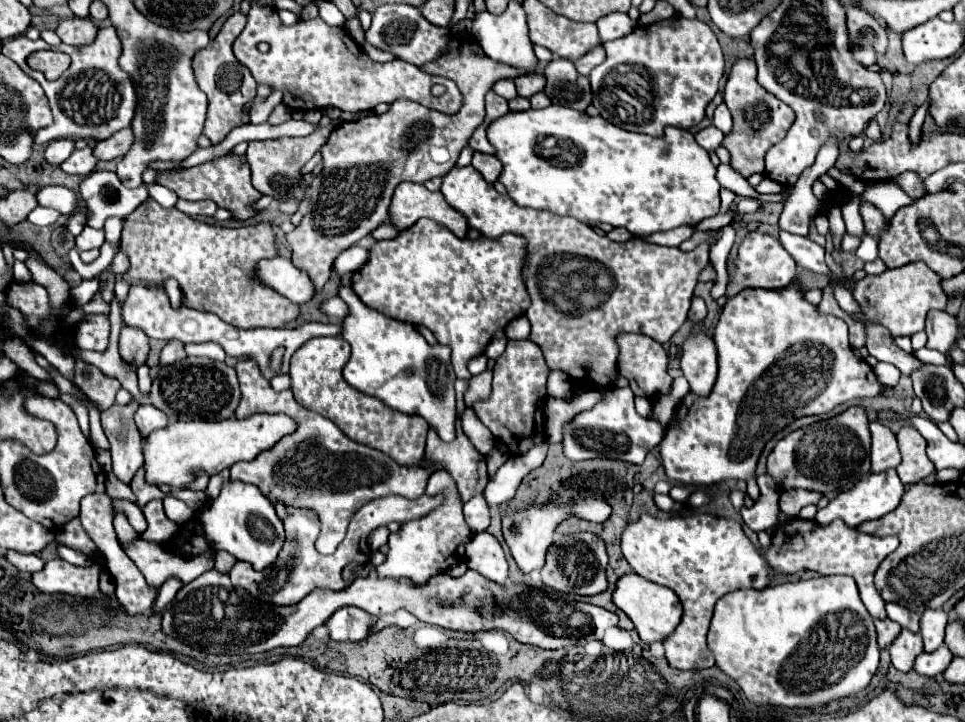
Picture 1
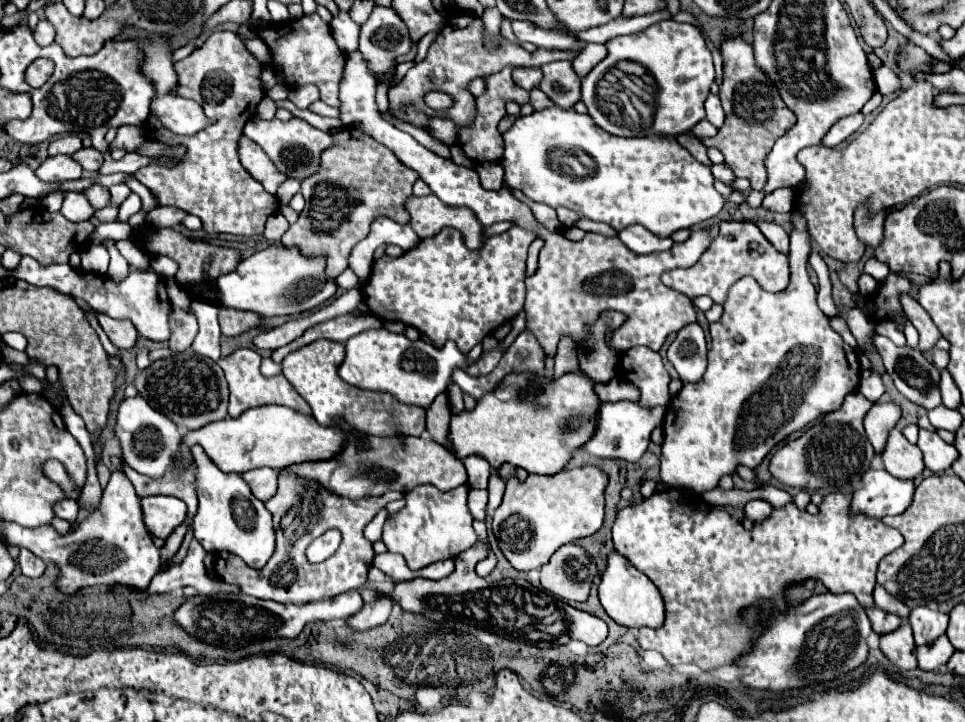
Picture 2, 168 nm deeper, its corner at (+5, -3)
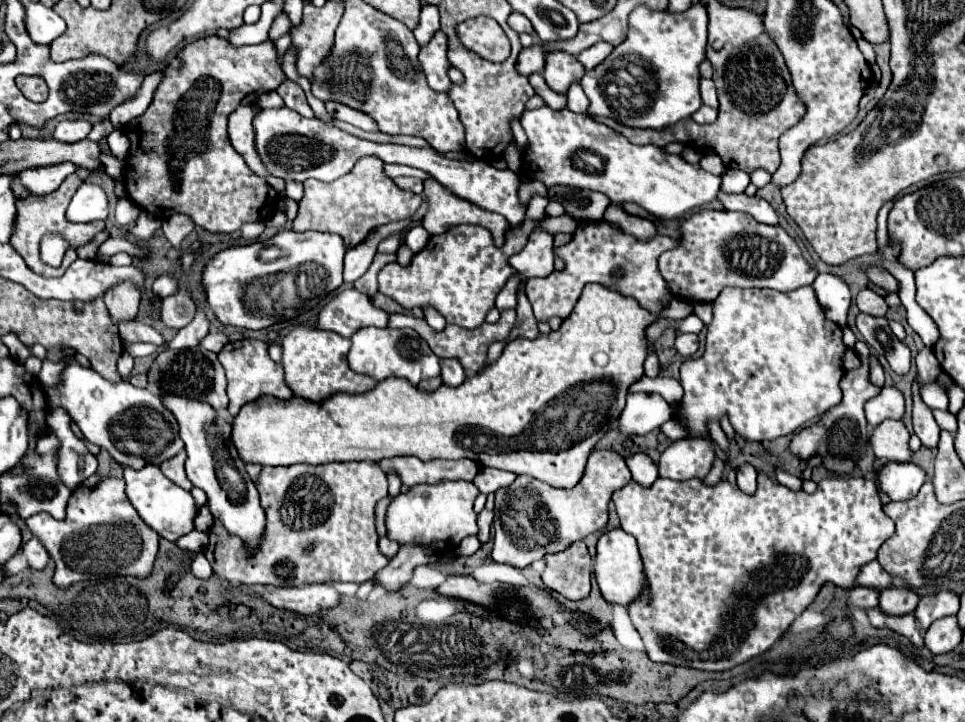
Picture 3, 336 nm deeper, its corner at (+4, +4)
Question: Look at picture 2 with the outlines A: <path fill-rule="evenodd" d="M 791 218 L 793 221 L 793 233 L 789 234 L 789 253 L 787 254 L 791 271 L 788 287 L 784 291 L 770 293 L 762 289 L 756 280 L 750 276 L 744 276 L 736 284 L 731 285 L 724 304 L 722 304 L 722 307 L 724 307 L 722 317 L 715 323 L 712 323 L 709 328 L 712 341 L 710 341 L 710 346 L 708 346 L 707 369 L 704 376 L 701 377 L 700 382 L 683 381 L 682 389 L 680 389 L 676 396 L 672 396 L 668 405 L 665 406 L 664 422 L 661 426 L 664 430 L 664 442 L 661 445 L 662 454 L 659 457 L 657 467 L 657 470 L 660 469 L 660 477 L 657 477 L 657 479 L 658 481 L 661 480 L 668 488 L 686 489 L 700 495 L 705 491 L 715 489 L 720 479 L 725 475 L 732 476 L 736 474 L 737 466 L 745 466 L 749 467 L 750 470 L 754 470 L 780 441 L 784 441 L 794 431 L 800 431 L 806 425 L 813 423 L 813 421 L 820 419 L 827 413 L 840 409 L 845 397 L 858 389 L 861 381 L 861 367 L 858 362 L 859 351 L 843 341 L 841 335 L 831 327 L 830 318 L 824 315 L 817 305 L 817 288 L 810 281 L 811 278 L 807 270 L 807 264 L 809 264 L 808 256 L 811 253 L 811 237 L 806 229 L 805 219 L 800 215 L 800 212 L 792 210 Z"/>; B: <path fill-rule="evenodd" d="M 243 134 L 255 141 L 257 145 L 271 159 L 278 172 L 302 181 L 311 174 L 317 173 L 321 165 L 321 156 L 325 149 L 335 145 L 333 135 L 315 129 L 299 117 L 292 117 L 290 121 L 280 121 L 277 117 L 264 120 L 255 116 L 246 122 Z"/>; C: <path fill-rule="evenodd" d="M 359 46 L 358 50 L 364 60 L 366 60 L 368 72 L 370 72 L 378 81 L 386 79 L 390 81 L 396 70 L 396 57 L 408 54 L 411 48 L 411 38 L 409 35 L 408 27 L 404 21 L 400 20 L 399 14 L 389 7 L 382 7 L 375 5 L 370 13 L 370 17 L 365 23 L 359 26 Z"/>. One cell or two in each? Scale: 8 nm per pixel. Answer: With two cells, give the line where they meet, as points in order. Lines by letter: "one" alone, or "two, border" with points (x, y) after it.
A: one
B: one
C: one

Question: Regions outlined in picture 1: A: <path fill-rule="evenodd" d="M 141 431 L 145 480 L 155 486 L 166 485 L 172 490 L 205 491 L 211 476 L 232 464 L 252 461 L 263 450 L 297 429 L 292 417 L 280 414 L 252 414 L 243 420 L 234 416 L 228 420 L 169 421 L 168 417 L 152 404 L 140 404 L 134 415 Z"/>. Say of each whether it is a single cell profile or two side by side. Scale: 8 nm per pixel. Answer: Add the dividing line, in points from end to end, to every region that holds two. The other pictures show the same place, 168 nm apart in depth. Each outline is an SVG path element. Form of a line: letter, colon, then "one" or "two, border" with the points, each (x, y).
A: two, border (169, 421), (163, 427), (151, 431), (143, 438)

